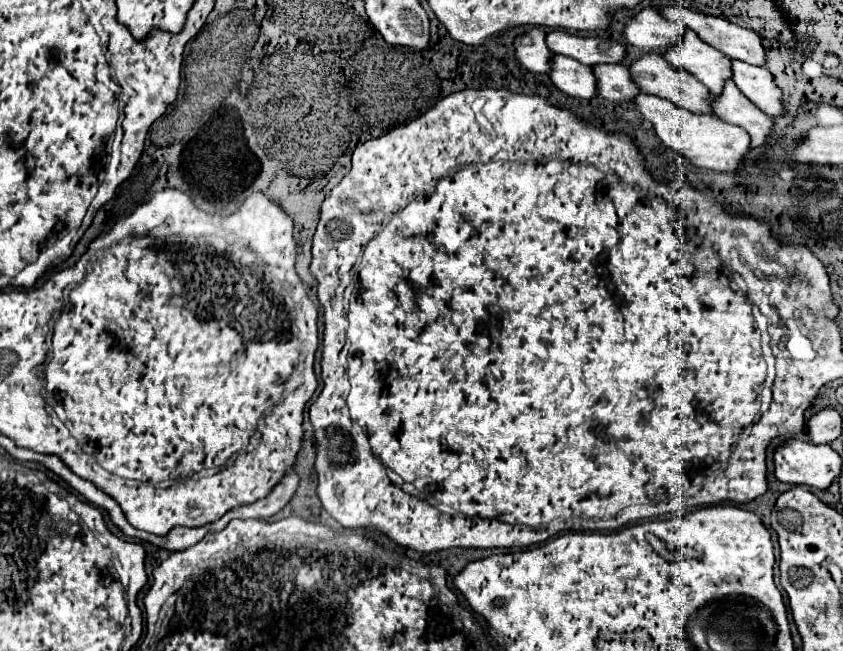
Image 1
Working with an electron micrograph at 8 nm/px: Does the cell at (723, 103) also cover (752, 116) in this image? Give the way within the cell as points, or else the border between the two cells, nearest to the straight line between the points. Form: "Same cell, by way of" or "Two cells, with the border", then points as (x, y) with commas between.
Same cell, by way of (737, 105)

